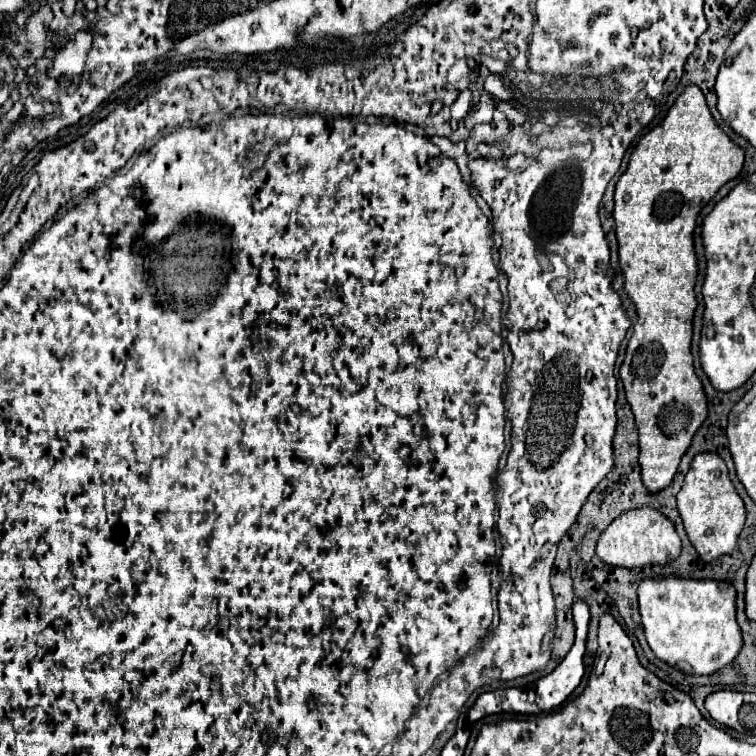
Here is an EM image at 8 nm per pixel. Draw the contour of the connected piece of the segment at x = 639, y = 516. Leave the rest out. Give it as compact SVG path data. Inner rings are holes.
M649 506L623 512L601 532L597 540L597 556L611 566L623 566L623 568L667 564L675 560L679 552L681 552L681 540L675 532L673 522L661 516L659 510Z

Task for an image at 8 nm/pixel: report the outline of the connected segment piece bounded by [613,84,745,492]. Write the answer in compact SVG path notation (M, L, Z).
M687 86L683 90L683 94L675 100L675 104L671 106L671 110L667 112L667 116L655 126L651 128L635 146L635 150L631 152L631 160L629 160L629 166L625 170L625 174L619 178L617 186L615 186L615 210L613 210L613 218L615 218L615 232L617 232L617 240L619 240L619 264L621 264L621 270L625 274L625 290L627 294L631 296L631 300L635 302L635 308L637 308L637 324L633 328L633 336L627 344L627 352L625 352L625 360L621 364L621 380L623 380L623 386L625 386L625 394L627 394L627 400L633 408L633 414L635 414L635 422L637 422L637 430L639 430L639 448L641 448L641 454L639 454L639 462L641 462L641 478L643 478L643 484L651 490L651 492L657 492L665 486L671 484L673 476L677 474L677 468L679 468L679 462L683 458L683 454L687 452L695 432L699 430L699 426L705 422L707 418L707 396L703 392L703 384L701 380L695 376L695 368L693 368L693 356L691 356L691 338L693 338L693 314L695 314L695 308L697 308L697 298L695 298L695 280L697 280L697 254L695 254L695 246L693 246L693 232L695 232L695 222L697 222L697 216L699 212L703 210L703 206L715 196L715 192L729 180L733 180L741 168L743 168L743 162L745 162L745 150L741 146L737 146L721 128L719 124L715 122L715 118L711 116L709 108L707 108L707 102L705 102L705 96L701 92L699 86Z

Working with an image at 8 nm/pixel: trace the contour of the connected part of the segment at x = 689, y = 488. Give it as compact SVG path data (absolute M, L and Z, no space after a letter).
M699 452L693 458L691 470L687 472L685 482L677 494L677 504L687 538L703 562L717 560L719 556L725 556L733 550L745 524L745 504L731 484L727 466L719 454Z

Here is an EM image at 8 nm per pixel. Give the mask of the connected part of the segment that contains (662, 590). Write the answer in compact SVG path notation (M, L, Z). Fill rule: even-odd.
M645 576L637 594L647 642L655 656L669 666L687 674L713 674L739 654L743 636L735 620L733 584L721 580L685 580L677 576Z

